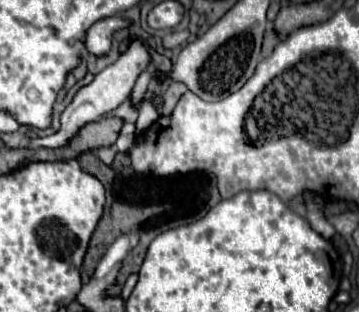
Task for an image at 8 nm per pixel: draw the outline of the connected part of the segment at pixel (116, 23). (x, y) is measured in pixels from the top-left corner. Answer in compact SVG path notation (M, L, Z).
M110 16L110 18L102 18L102 20L94 22L94 26L90 26L90 30L86 32L86 38L84 38L86 50L94 56L106 54L104 48L110 48L114 30L120 30L124 26L128 26L128 20L118 18L118 16Z

